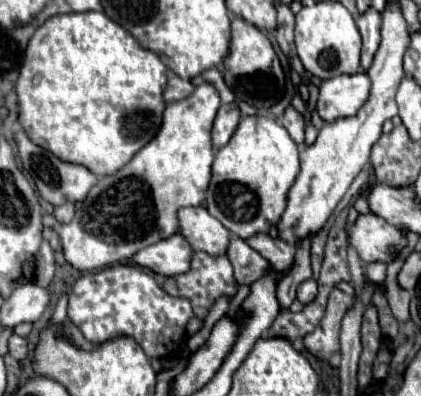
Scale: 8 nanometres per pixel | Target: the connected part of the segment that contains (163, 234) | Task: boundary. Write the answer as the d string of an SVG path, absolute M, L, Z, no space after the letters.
M201 84L189 98L167 104L157 136L117 174L99 178L89 196L77 204L69 224L59 224L51 216L43 218L45 226L53 226L59 232L65 258L73 268L81 272L107 268L179 232L177 210L201 206L209 188L213 164L213 108L217 112L219 104L219 94L211 84Z

